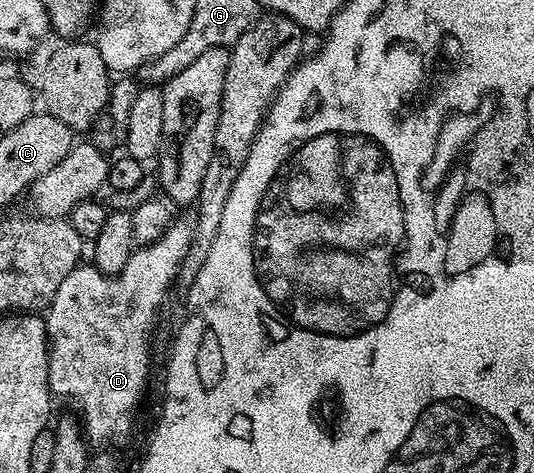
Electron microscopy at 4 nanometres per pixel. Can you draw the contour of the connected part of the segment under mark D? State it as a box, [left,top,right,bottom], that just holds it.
[45,220,195,447]

